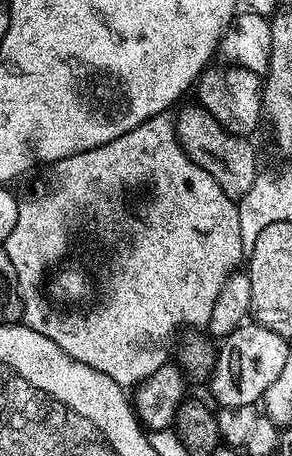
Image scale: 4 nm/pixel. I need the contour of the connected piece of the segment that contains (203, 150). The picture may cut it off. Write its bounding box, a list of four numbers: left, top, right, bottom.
[175,103,259,199]

